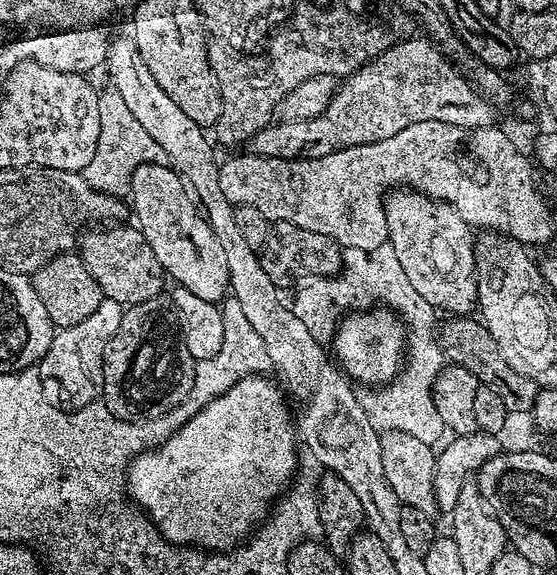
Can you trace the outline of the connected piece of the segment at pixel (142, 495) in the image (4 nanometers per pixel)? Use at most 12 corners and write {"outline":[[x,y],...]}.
{"outline":[[245,376],[127,464],[168,543],[230,552],[297,471],[274,378]]}

